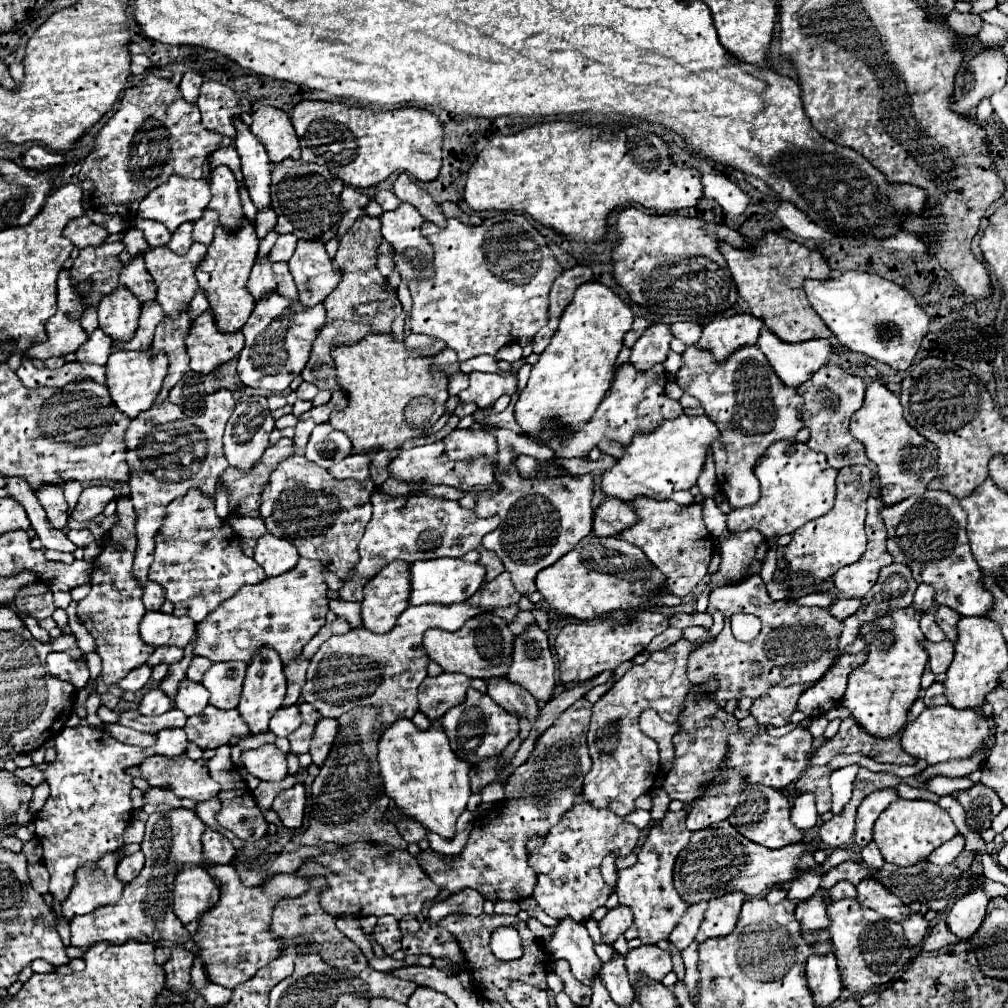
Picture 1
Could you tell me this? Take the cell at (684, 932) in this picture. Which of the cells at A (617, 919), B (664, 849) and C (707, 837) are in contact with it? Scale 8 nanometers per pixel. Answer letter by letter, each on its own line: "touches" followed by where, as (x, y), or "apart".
A: apart
B: touches (678, 922)
C: touches (699, 902)

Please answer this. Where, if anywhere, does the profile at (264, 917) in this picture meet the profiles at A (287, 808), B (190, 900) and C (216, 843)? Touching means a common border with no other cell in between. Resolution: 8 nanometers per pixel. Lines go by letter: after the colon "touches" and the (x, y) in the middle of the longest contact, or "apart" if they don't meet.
A: apart
B: touches (218, 886)
C: touches (216, 863)

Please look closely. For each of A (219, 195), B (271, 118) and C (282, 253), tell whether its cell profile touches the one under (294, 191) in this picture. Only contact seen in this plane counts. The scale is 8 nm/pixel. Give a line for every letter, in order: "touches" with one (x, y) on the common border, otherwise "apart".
A: apart
B: touches (287, 158)
C: touches (289, 232)

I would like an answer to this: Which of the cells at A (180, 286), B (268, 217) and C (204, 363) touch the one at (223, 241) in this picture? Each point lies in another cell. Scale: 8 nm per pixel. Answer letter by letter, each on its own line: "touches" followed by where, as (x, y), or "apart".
A: touches (197, 265)
B: touches (255, 230)
C: touches (218, 326)

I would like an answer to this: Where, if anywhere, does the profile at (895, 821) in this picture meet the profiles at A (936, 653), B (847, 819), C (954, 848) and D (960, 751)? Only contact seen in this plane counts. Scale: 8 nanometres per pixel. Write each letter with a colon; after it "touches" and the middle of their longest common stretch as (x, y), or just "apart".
A: apart
B: apart
C: touches (940, 845)
D: apart

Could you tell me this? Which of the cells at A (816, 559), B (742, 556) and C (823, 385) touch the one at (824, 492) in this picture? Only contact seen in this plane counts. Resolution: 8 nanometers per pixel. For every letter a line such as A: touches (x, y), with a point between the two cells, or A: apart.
A: touches (827, 511)
B: touches (748, 529)
C: touches (822, 454)

